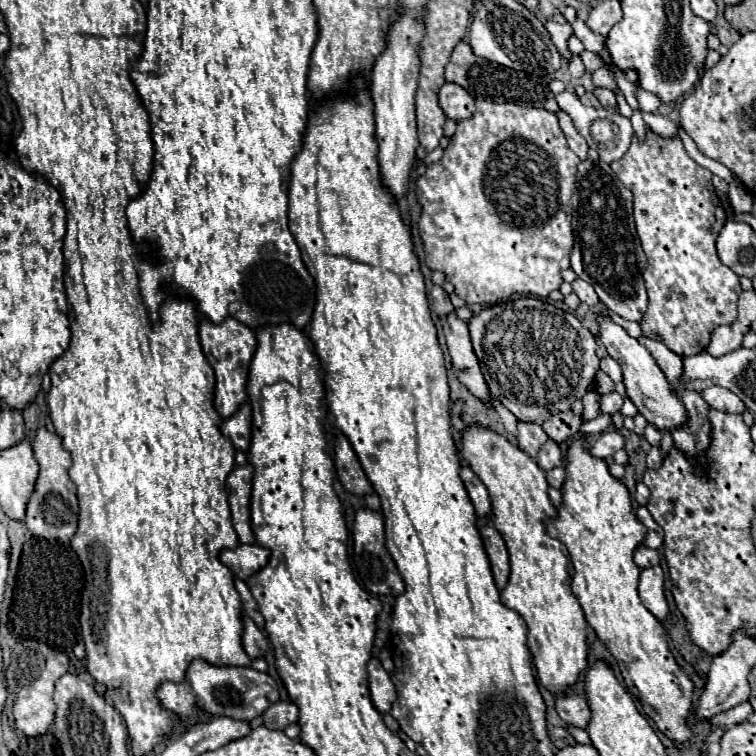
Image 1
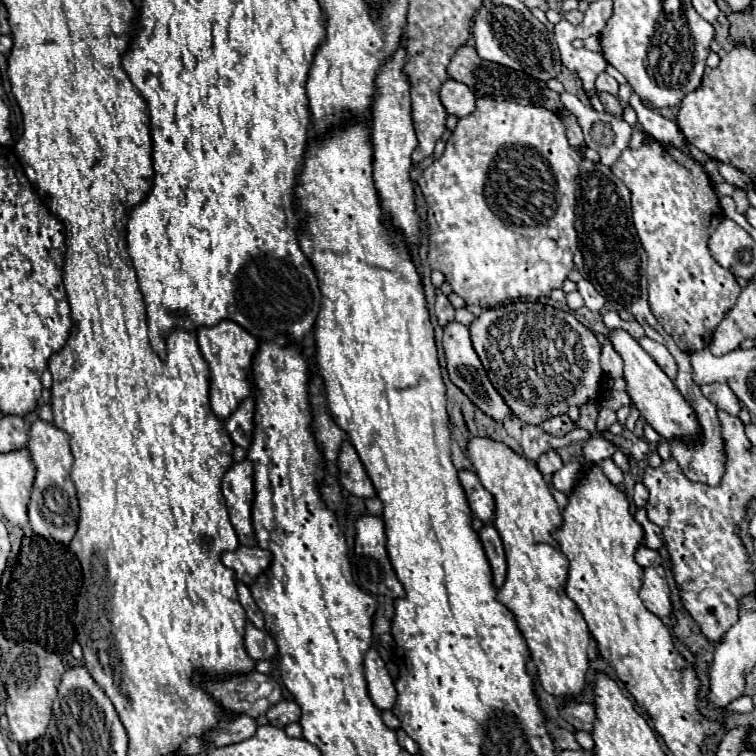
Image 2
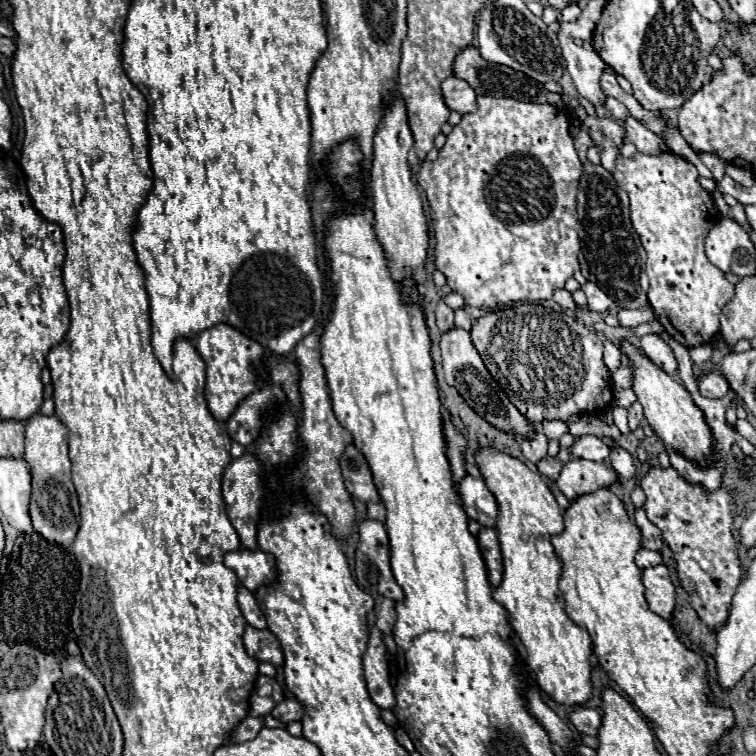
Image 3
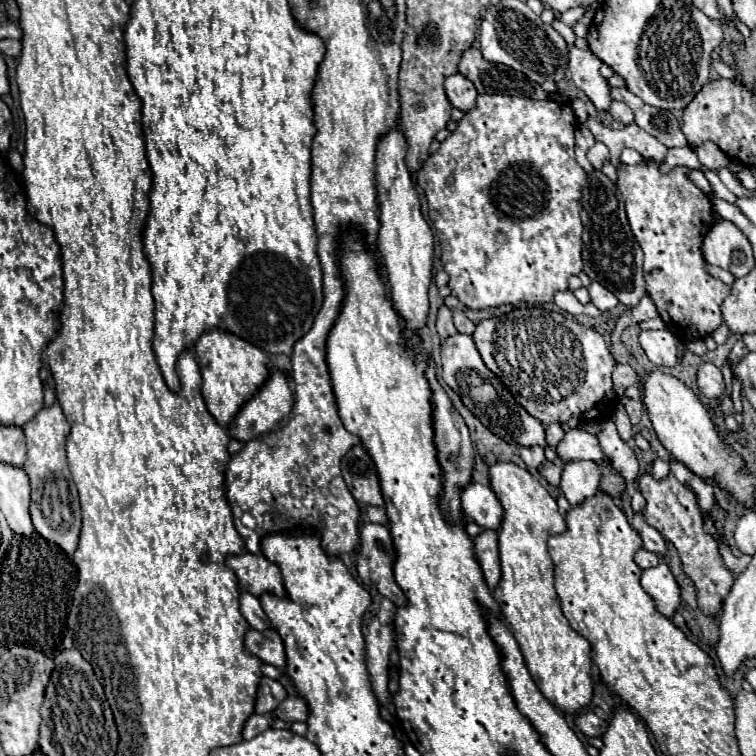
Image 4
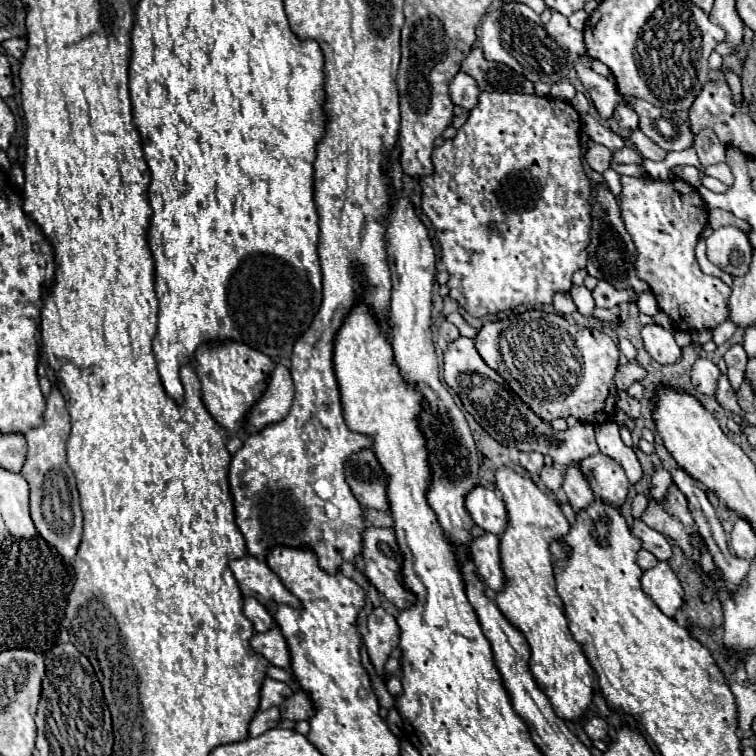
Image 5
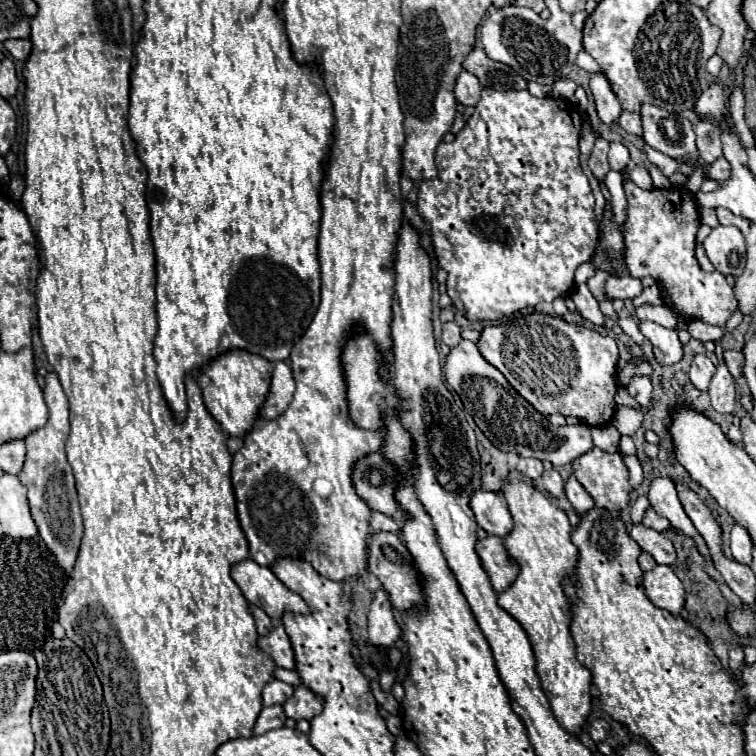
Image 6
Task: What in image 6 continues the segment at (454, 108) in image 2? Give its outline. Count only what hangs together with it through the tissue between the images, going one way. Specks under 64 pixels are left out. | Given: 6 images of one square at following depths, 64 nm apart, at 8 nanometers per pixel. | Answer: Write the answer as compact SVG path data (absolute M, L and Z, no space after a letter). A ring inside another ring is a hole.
M462 70L460 76L456 78L456 86L454 86L454 96L456 102L464 104L464 106L476 106L480 100L480 82L474 74Z

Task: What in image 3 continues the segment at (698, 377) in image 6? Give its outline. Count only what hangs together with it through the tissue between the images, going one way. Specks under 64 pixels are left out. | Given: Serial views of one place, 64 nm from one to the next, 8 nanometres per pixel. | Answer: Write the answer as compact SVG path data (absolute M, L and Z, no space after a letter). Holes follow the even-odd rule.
M712 370L704 378L700 378L698 386L700 386L700 394L706 398L724 398L730 390L728 382L716 370Z

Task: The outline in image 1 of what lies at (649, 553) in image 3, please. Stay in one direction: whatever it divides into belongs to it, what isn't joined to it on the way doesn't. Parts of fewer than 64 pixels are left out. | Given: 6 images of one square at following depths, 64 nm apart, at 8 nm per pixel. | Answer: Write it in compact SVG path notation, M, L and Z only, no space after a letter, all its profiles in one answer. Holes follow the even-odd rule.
M638 546L638 550L634 552L634 562L636 562L638 568L650 568L650 566L656 566L660 562L660 556L652 548Z

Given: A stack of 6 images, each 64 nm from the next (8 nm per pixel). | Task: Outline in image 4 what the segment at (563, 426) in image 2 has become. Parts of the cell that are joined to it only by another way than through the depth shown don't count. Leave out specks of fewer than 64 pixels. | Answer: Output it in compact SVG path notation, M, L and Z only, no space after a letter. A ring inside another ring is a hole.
M552 422L546 426L546 458L554 460L556 458L556 444L564 438L564 430L558 422Z

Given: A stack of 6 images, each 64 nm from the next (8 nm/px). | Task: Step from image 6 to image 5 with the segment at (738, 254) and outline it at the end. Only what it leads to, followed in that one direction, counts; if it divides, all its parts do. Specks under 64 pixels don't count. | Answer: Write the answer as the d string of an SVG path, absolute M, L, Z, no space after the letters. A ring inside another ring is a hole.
M722 226L706 238L706 256L732 276L744 276L752 262L752 246L740 228Z

